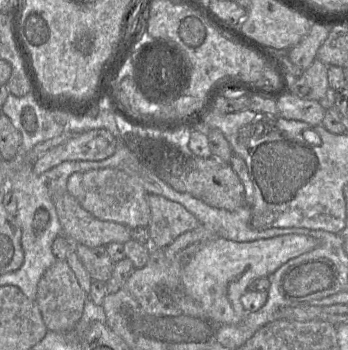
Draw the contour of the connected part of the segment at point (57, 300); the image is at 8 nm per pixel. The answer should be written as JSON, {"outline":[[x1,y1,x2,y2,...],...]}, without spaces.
{"outline":[[56,260,42,275,37,285,35,302,48,330,67,332,81,319,88,295,79,285,77,278,66,260]]}

